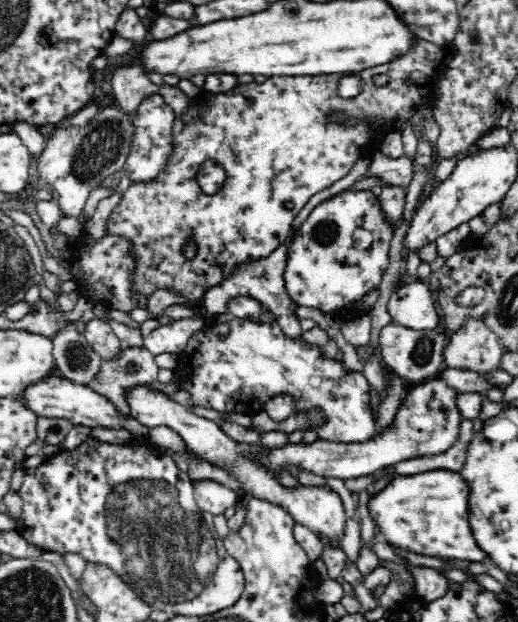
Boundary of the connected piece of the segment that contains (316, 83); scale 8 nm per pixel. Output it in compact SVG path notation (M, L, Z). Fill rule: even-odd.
M420 39L406 55L361 72L273 76L264 83L239 84L226 93L218 94L202 89L190 99L188 107L175 117L173 148L164 171L153 180L131 183L106 222L106 233L134 242L136 269L131 281L133 297L139 301L139 307L147 309L155 290L169 289L183 295L193 303L195 309L199 309L204 293L228 279L241 263L264 259L286 242L296 215L308 203L308 199L346 177L359 157L372 159L380 149L380 141L385 133L402 133L405 127L412 125L417 139L422 138L422 111L435 103L432 89L454 56L453 46L440 46ZM348 74L360 77L362 85L358 95L344 98L338 94L338 85ZM375 75L387 75L387 85L375 85ZM332 111L342 111L347 115L346 124L330 120ZM207 159L220 162L226 170L226 181L214 195L204 193L197 182L198 170ZM192 239L197 252L190 260L184 256L182 247Z

